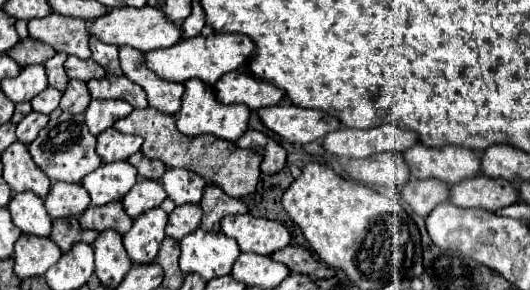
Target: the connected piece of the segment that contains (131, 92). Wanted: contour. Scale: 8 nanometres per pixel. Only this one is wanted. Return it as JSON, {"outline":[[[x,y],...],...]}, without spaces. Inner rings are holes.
{"outline":[[[108,74],[100,80],[90,80],[88,90],[96,92],[96,94],[92,94],[92,98],[126,100],[134,108],[148,108],[148,100],[146,100],[144,90],[138,84],[134,84],[132,80],[128,80],[126,76],[110,76]]]}

